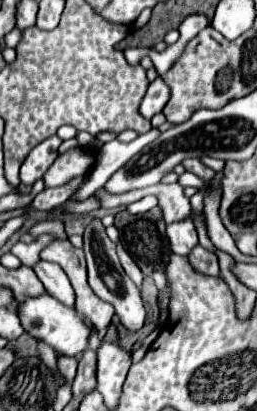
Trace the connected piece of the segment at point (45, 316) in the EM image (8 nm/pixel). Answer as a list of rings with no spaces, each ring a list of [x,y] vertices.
[[[49,294],[29,298],[27,302],[19,304],[19,318],[21,318],[25,332],[29,332],[35,338],[43,338],[51,348],[55,348],[59,354],[65,354],[65,356],[81,356],[87,350],[89,336],[95,328],[75,308],[61,304],[59,300],[51,298]]]

